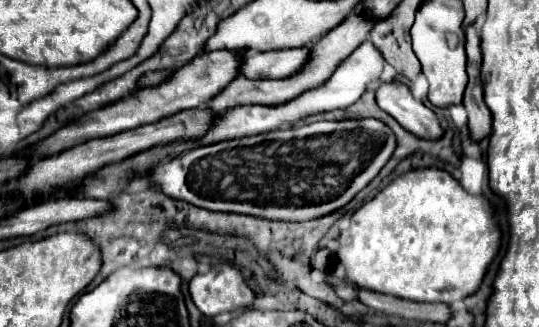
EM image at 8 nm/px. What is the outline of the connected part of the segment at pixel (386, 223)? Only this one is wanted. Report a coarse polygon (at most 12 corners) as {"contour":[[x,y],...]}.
{"contour":[[397,176],[337,239],[347,278],[417,302],[481,286],[495,206]]}

